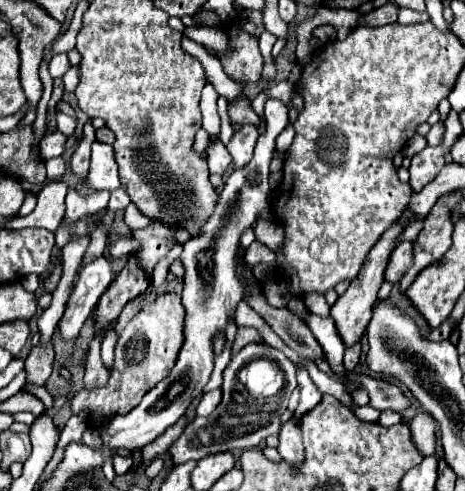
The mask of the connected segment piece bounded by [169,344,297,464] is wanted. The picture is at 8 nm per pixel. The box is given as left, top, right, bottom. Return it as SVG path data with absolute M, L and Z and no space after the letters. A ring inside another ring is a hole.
M247 344L245 348L241 348L239 354L235 354L231 358L229 366L223 372L223 386L221 386L223 388L223 400L221 400L221 404L207 418L195 416L195 420L171 444L169 456L171 456L173 464L185 464L187 460L201 460L203 456L209 456L211 452L219 452L219 450L251 450L251 448L259 446L259 442L265 440L267 436L279 434L281 414L287 410L287 402L291 398L291 392L297 388L297 380L295 380L293 362L285 360L285 358L277 358L277 356L281 356L281 354L277 350L265 346L265 344ZM259 356L269 356L269 358L277 360L279 368L285 374L285 384L283 384L283 388L279 388L279 392L275 392L275 398L255 398L237 380L237 370L243 368L249 360L259 358Z

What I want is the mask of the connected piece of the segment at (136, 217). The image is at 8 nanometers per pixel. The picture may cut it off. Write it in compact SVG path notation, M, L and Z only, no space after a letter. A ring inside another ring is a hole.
M129 204L125 208L125 224L133 230L133 228L145 228L149 226L149 218L145 218L133 204Z

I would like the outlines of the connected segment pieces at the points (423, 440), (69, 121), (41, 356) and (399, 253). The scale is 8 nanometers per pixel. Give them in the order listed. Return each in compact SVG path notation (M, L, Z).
M421 412L409 422L413 446L423 456L437 452L437 420L429 412Z
M57 112L57 128L59 128L59 132L63 132L67 138L71 138L75 134L75 126L77 126L75 118L69 118L69 116Z
M35 346L31 348L27 360L25 360L25 370L27 370L27 382L43 386L51 374L53 368L53 348L49 346Z
M411 242L397 244L389 256L389 264L385 268L385 280L397 284L411 264L413 264L413 244Z

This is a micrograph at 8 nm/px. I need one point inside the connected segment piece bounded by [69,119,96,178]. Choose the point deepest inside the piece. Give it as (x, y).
(80, 163)

